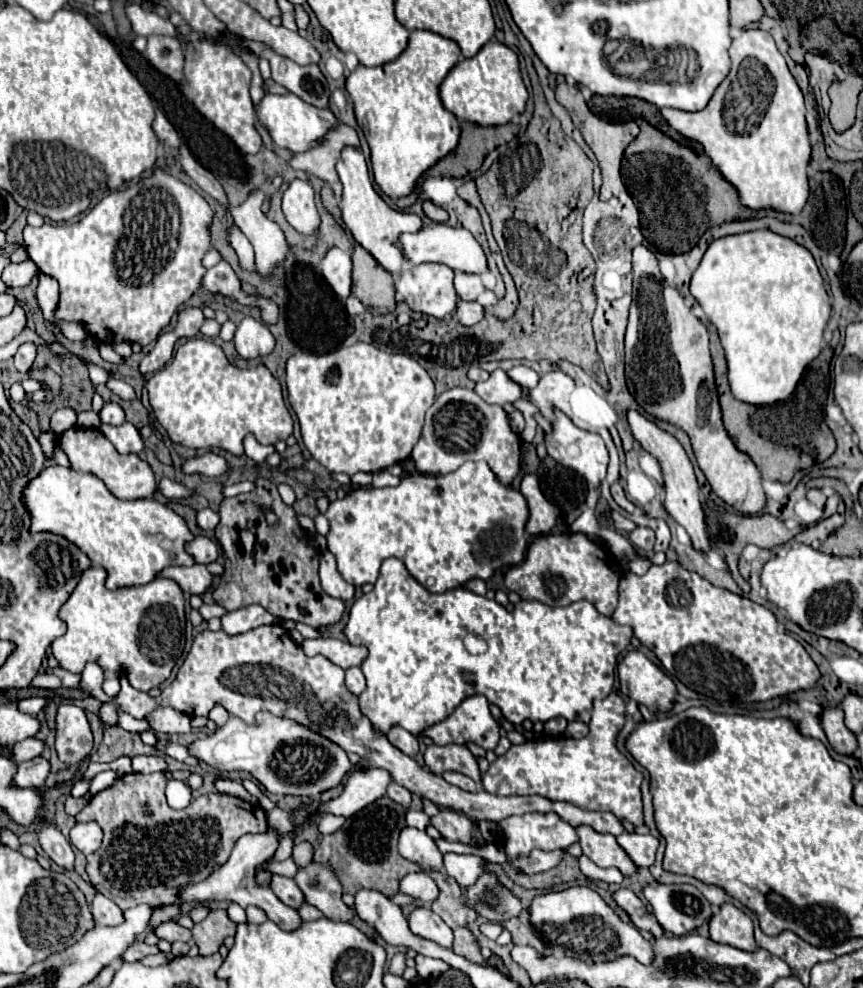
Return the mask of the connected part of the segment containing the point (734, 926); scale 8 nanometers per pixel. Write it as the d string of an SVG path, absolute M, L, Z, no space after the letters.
M728 902L722 904L714 912L708 924L710 924L710 938L714 942L728 944L732 948L740 948L746 952L752 952L756 948L754 924L734 904L728 904Z

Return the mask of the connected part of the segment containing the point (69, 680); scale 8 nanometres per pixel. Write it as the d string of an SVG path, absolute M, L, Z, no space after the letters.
M62 668L48 670L48 672L54 672L56 676L60 676L60 678L62 678L62 686L66 686L66 688L78 688L78 682L80 682L80 676L78 676L78 674L66 672L66 670L62 670Z

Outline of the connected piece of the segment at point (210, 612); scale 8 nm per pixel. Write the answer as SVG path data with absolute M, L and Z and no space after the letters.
M202 604L198 612L202 614L202 618L204 618L204 620L212 620L212 618L222 618L222 616L226 614L226 610L224 610L222 606L218 606L218 604Z

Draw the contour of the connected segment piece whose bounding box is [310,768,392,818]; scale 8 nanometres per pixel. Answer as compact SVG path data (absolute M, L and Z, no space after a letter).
M382 768L354 770L350 774L350 778L346 780L340 796L336 796L334 800L328 800L328 802L320 802L310 812L348 818L354 812L362 810L366 804L372 804L374 800L382 798L386 794L386 788L390 782L392 782L392 776Z

